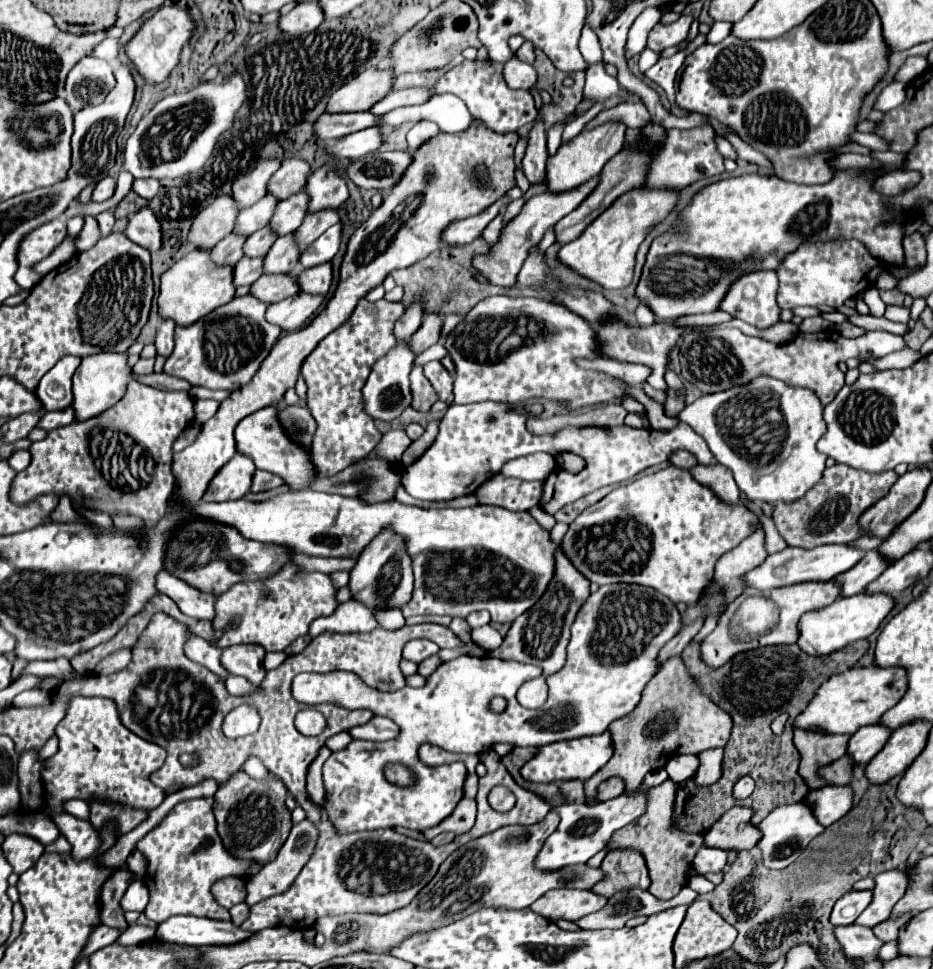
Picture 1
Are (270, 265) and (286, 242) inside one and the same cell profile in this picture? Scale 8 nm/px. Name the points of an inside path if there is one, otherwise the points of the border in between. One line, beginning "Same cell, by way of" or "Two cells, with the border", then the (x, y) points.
Same cell, by way of (274, 253)

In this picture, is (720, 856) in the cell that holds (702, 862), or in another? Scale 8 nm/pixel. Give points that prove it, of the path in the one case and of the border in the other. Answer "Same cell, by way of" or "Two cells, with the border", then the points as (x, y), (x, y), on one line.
Same cell, by way of (711, 856)

